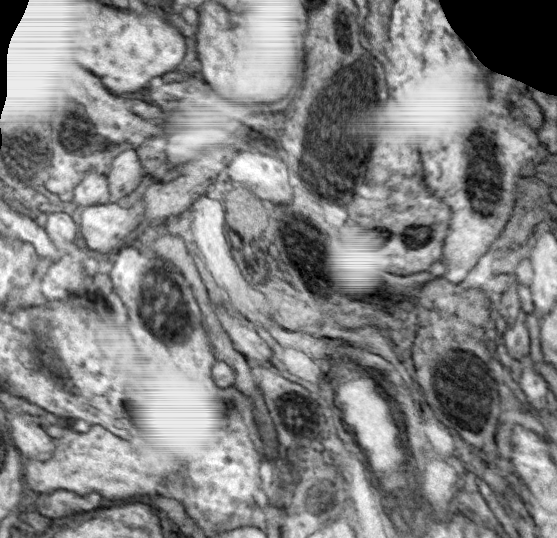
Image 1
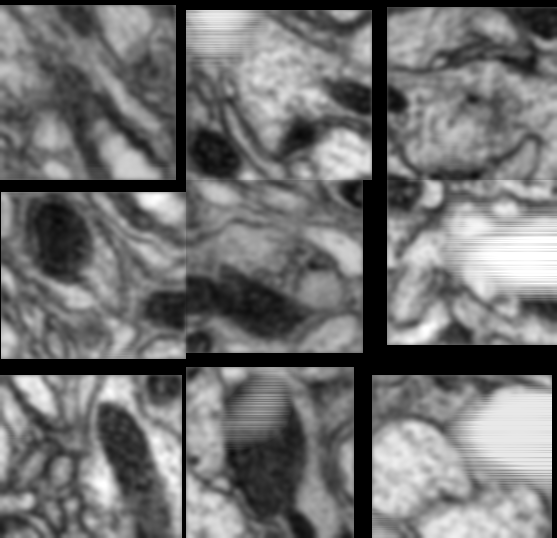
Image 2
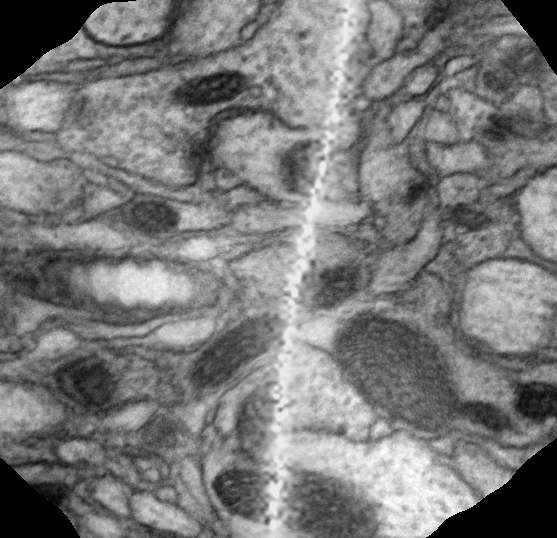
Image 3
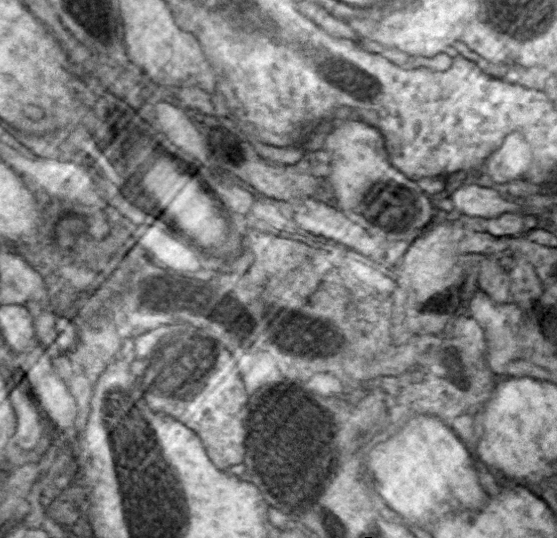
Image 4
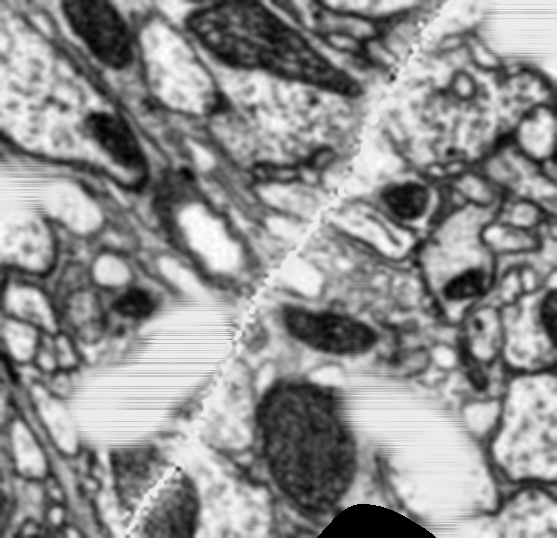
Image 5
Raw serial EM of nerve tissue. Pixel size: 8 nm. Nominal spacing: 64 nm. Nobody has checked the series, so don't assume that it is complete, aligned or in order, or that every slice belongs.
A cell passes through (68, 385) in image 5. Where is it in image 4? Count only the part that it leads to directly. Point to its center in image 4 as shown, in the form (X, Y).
(63, 367)

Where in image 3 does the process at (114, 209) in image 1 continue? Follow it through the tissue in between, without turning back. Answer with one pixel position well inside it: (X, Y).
(401, 119)

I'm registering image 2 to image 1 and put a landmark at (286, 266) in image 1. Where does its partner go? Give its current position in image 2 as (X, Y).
(259, 276)

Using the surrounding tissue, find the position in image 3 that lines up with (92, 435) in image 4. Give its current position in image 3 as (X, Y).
(235, 527)

